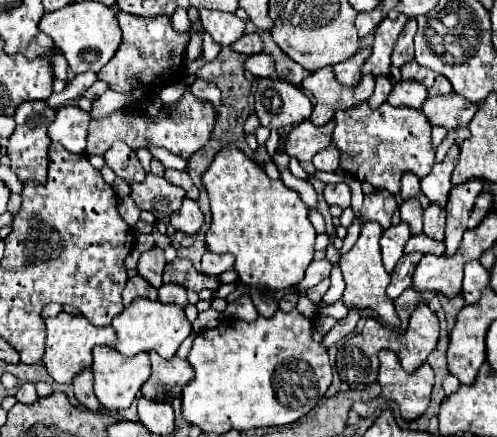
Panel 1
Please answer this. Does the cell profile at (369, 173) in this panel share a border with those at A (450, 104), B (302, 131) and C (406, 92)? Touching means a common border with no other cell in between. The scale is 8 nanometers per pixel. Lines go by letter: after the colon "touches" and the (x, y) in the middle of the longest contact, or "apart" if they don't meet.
A: touches (426, 117)
B: touches (332, 131)
C: touches (403, 106)

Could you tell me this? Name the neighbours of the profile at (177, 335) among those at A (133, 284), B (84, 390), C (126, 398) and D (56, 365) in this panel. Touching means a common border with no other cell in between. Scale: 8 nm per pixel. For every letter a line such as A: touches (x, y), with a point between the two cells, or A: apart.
A: touches (143, 298)
B: apart
C: touches (127, 355)
D: touches (115, 334)

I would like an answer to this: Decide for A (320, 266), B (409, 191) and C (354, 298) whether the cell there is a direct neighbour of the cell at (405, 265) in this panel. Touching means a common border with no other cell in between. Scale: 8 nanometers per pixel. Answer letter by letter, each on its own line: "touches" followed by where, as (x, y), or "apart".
A: apart
B: apart
C: touches (386, 288)

